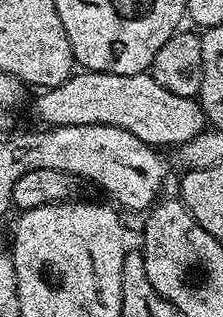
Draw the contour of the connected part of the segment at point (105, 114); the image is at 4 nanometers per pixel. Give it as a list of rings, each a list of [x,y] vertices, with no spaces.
[[[79,70],[61,82],[61,86],[40,91],[36,96],[39,96],[35,100],[36,114],[44,120],[44,125],[56,128],[70,124],[117,126],[152,146],[184,144],[205,128],[205,117],[198,99],[172,94],[147,72],[126,76]]]

